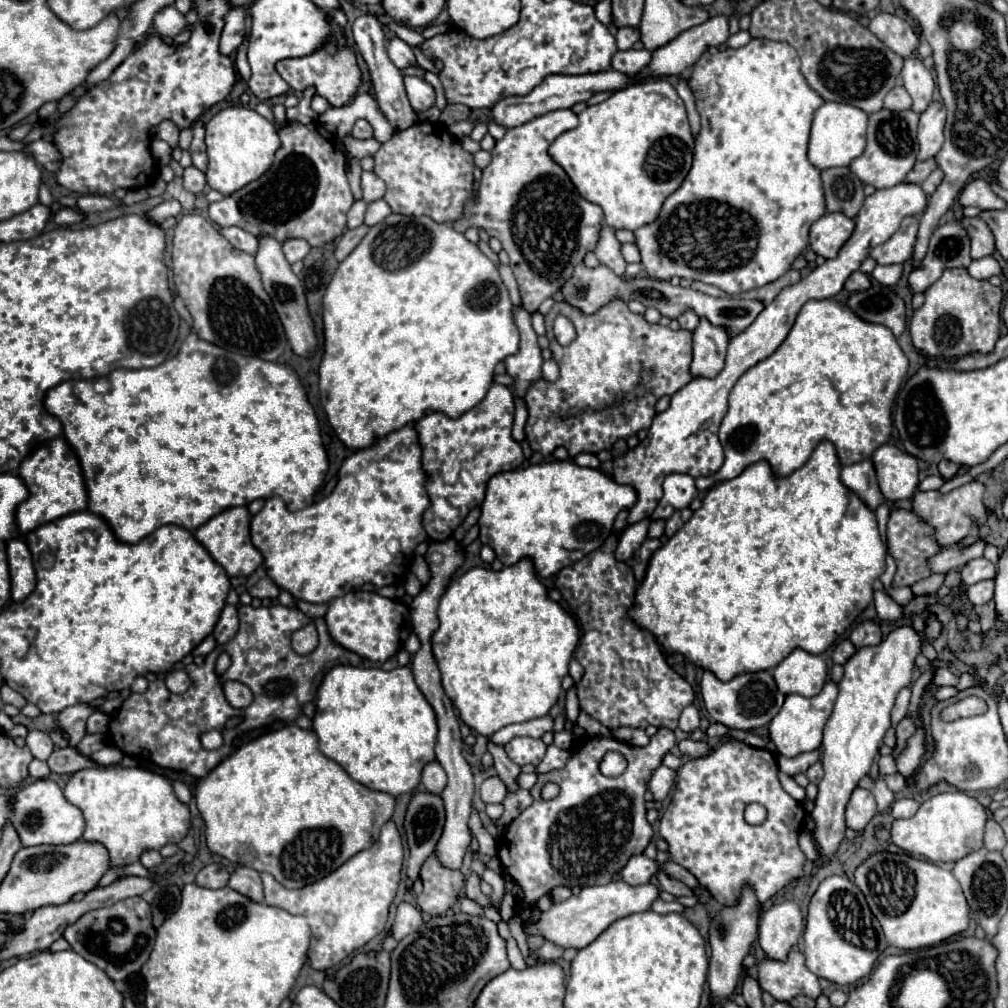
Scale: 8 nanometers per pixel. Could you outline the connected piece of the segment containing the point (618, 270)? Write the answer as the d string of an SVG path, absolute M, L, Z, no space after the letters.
M603 226L599 230L599 240L595 246L595 256L599 258L599 262L607 268L611 268L617 276L625 274L625 266L627 262L623 260L621 254L621 242L615 238L615 230L611 230L609 226Z

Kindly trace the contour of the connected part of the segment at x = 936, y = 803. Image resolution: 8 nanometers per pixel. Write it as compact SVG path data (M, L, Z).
M945 792L925 800L915 816L907 820L895 820L891 828L891 840L907 854L931 862L955 862L983 846L985 822L987 810L981 802L965 792Z

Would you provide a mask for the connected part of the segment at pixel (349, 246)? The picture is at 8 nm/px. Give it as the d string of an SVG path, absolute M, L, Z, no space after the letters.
M361 224L359 228L351 228L351 230L347 230L341 238L339 238L339 242L337 242L337 248L335 248L335 258L341 262L341 260L345 260L353 250L355 250L355 246L363 240L363 236L369 232L369 226L367 224Z

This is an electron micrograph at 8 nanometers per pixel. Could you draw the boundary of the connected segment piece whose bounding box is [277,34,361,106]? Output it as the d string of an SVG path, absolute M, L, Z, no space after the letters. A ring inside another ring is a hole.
M333 34L319 50L301 58L289 58L277 62L279 76L297 92L313 86L317 96L323 96L331 102L331 106L345 106L361 86L361 70L357 66L355 52L349 46L337 46L337 36Z

